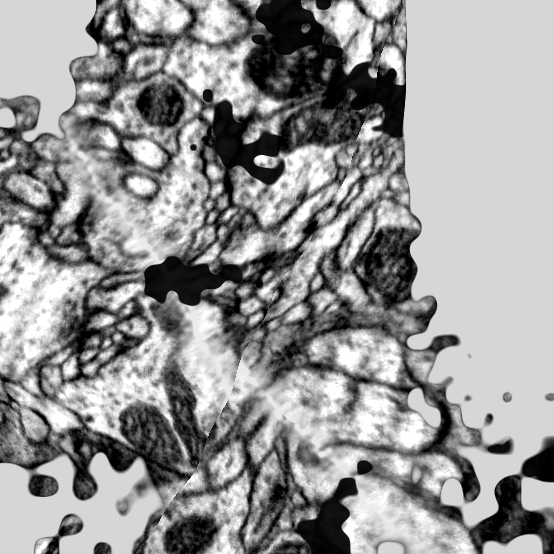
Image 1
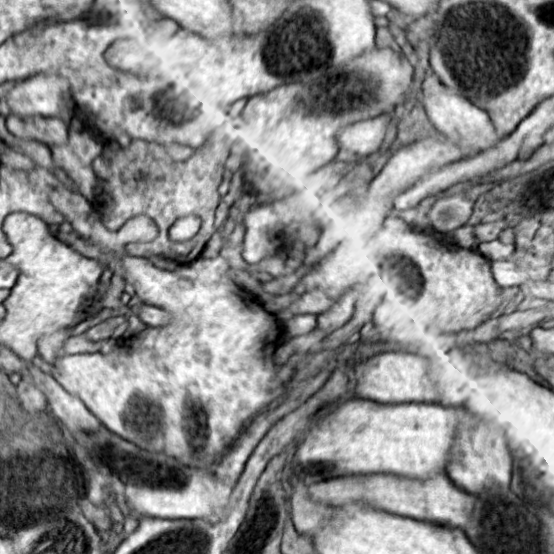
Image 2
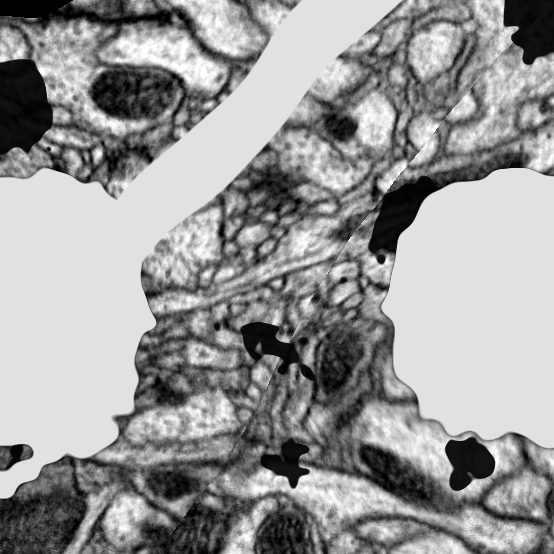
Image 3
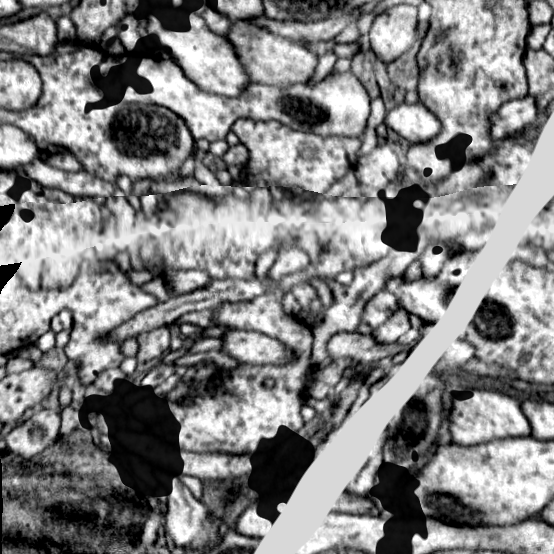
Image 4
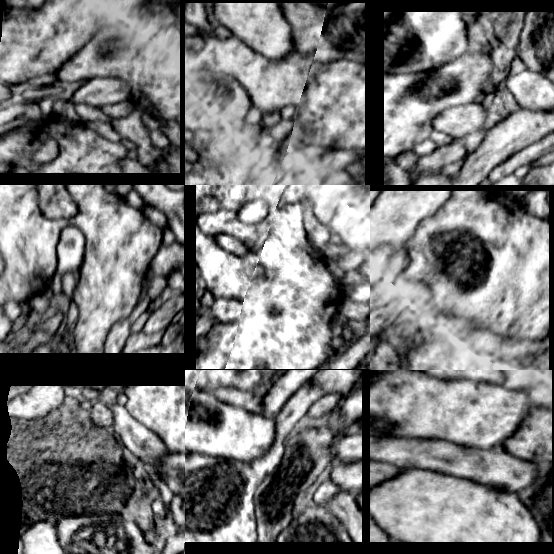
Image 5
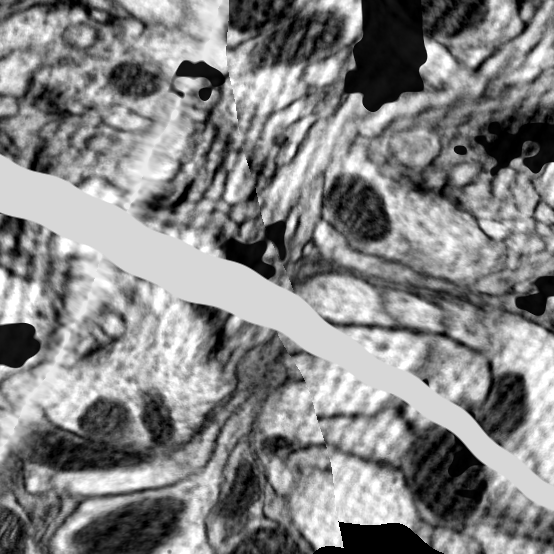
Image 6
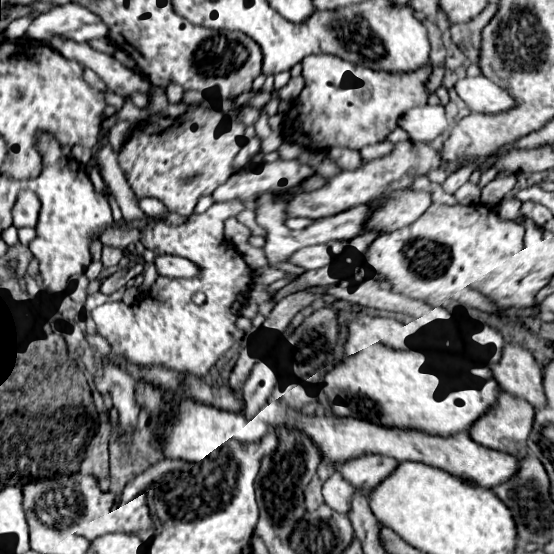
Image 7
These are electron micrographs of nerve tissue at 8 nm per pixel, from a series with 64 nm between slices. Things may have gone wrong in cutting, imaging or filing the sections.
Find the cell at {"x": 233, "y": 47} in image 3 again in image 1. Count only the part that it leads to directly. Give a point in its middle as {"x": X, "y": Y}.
{"x": 151, "y": 7}

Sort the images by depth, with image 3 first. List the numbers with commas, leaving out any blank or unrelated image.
3, 4, 7, 5, 2, 6, 1

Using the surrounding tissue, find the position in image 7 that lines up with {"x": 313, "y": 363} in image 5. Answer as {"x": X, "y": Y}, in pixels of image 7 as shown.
{"x": 237, "y": 339}

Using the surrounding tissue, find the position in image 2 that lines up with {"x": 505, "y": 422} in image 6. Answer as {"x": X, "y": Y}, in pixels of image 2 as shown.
{"x": 540, "y": 496}

